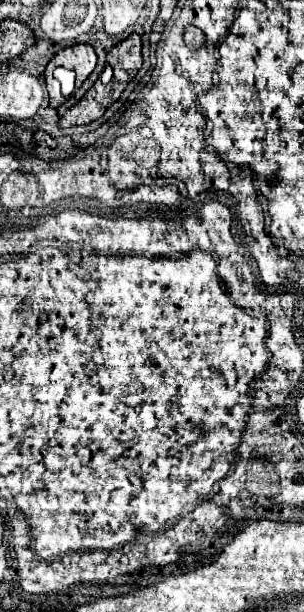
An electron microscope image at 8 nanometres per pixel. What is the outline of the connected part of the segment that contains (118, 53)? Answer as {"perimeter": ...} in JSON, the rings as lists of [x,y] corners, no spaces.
{"perimeter":[[[132,33],[124,41],[120,41],[108,53],[108,65],[114,69],[114,81],[126,85],[142,65],[142,41],[138,33]]]}

